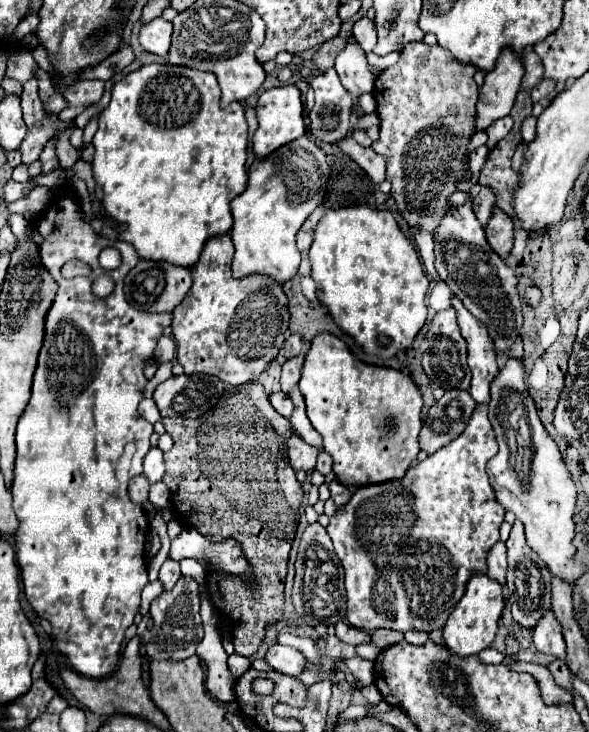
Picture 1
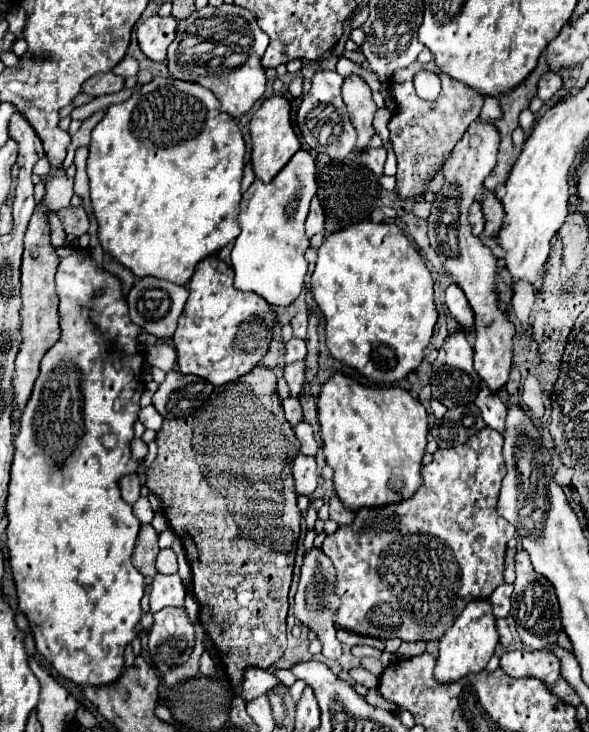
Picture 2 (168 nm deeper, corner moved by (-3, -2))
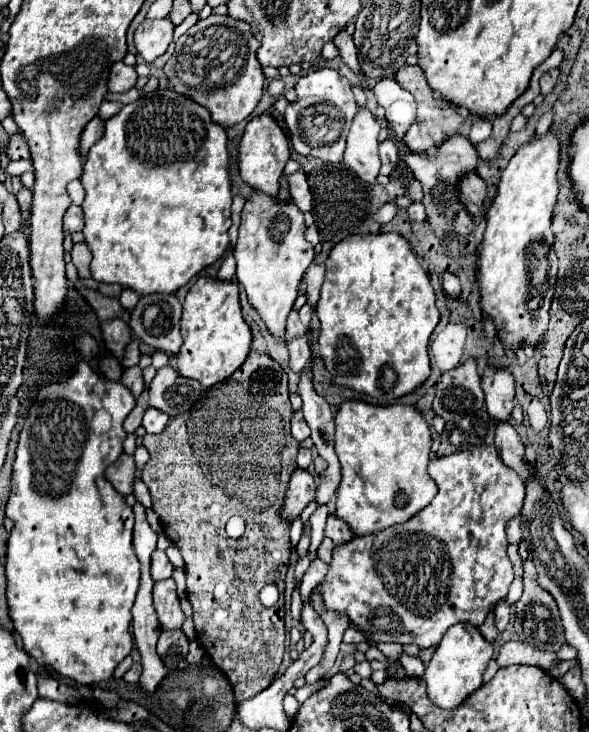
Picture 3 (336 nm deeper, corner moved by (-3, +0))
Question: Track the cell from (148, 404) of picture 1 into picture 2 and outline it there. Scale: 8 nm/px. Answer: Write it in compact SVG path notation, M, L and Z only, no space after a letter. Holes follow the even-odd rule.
M154 405L144 407L144 409L140 411L140 417L138 417L138 419L144 423L146 429L154 429L154 431L158 431L158 429L162 427L162 415L154 409Z

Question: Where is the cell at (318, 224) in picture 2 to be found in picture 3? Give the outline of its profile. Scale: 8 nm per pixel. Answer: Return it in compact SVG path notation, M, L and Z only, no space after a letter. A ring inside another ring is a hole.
M300 169L300 171L292 173L288 183L290 183L290 193L292 193L294 205L298 205L300 211L310 211L310 207L312 207L312 193L310 193L310 187L308 187L304 171Z

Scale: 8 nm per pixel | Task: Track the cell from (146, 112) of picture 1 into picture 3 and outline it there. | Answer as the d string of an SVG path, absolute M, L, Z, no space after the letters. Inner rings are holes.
M158 89L154 93L144 95L136 103L124 105L118 115L106 121L106 131L100 141L94 143L94 147L88 151L84 169L82 169L82 187L86 191L82 211L84 211L84 237L86 245L92 251L92 263L90 263L90 275L92 279L100 283L118 283L124 289L134 289L138 295L152 295L152 293L176 293L180 287L188 285L192 277L196 277L202 269L212 265L216 259L220 259L228 245L228 227L232 225L230 219L230 205L232 205L232 193L230 193L230 179L228 179L228 151L226 151L226 131L220 125L214 125L210 121L210 113L202 109L198 103L190 101L188 97L180 97L178 93L172 93L170 89Z

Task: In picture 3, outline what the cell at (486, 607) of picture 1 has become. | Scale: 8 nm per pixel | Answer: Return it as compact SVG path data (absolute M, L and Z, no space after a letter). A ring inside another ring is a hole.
M454 625L454 629L448 629L424 671L430 701L442 709L456 709L462 705L462 701L466 701L478 685L482 685L482 673L490 659L492 645L480 635L478 629L470 629L470 625Z

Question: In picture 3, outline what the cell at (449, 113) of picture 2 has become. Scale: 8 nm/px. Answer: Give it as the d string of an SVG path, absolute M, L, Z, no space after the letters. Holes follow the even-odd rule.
M406 65L402 67L398 73L396 73L396 81L408 89L416 103L418 103L418 115L416 115L416 121L412 123L412 127L408 129L406 133L406 143L410 149L418 151L418 153L424 153L426 149L438 145L442 139L446 139L448 135L454 135L460 127L460 123L464 123L464 119L468 117L466 109L454 109L452 105L446 105L444 101L438 101L434 99L434 95L430 93L430 85L426 85L426 79L422 77L422 71L416 67L416 65Z

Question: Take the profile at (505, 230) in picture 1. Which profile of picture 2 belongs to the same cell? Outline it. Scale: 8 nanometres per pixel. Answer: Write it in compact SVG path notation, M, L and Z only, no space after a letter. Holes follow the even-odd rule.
M484 191L482 211L484 211L484 219L486 219L484 235L490 237L490 239L496 239L496 235L500 233L500 227L502 227L502 223L504 223L504 207L502 207L502 203L494 197L494 193Z

